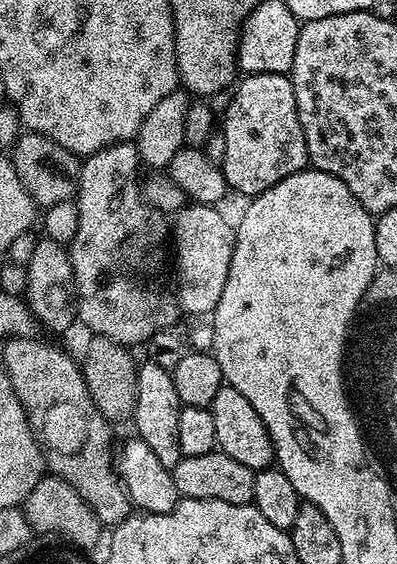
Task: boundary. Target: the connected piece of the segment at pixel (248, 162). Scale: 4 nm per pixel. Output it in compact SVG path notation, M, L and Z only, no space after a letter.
M244 74L234 88L227 114L222 116L221 130L225 137L225 157L221 166L225 181L232 192L240 191L241 194L247 195L246 197L260 195L285 177L304 170L308 166L305 133L297 117L297 101L293 97L293 85L287 75Z

